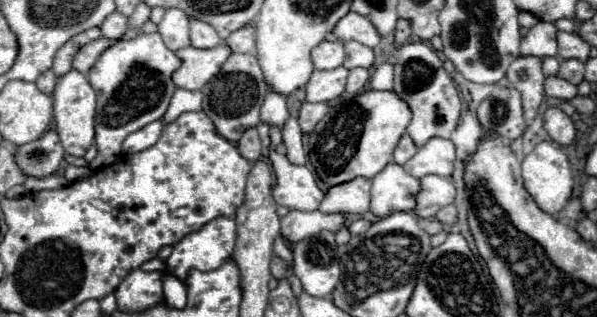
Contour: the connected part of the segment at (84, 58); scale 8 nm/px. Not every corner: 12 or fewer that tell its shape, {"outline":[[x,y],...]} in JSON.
{"outline":[[97,39],[81,47],[73,59],[73,69],[87,73],[113,45],[109,39]]}

